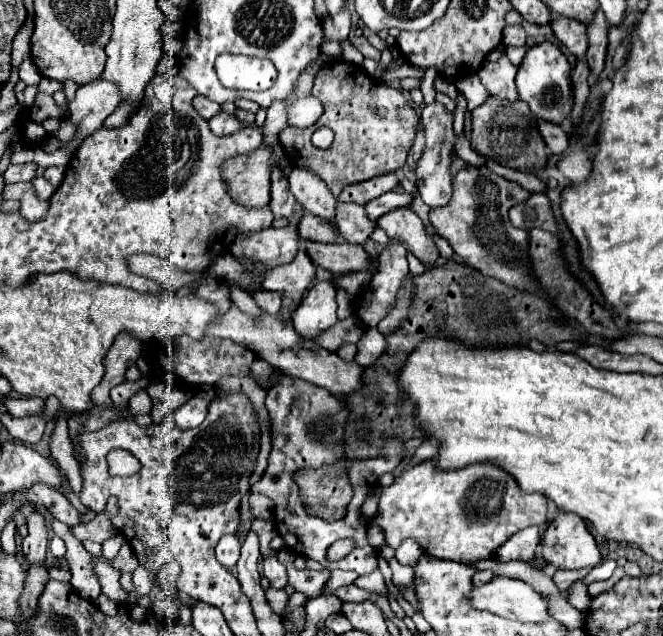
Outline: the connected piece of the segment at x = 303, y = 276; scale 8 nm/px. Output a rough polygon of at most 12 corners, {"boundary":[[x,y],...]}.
{"boundary":[[306,252],[264,270],[262,286],[282,292],[290,320],[316,274]]}

